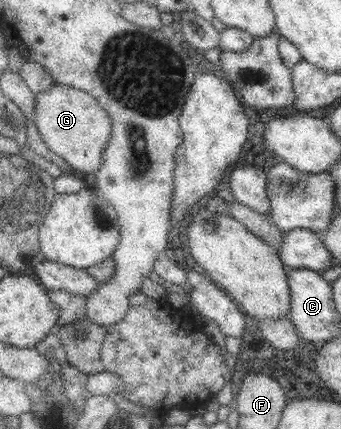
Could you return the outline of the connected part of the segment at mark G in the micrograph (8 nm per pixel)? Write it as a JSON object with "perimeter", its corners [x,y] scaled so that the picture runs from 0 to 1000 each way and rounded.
{"perimeter":[[[167,196],[152,210],[114,219],[106,284],[138,340],[199,378],[205,396],[235,399],[267,415],[299,394],[305,359],[326,329],[328,282],[279,221]]]}

